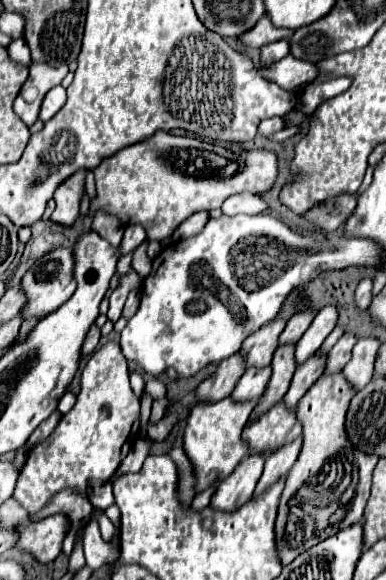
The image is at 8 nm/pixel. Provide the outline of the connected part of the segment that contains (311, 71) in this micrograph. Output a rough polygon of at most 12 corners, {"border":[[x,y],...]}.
{"border":[[293,56],[261,68],[289,92],[317,78],[317,66]]}

